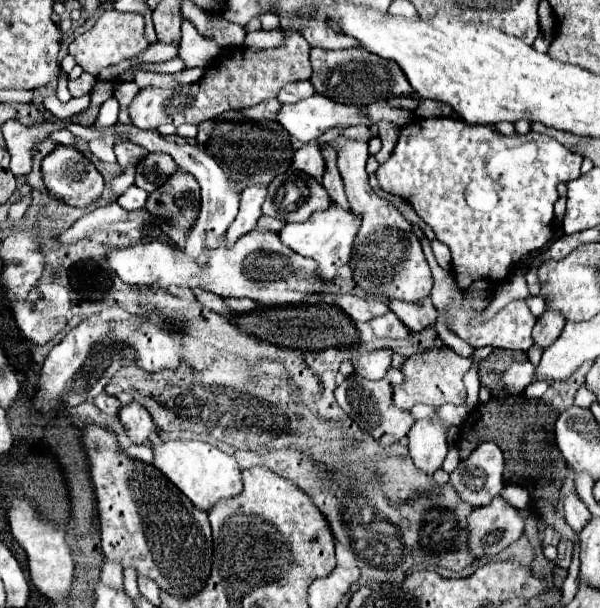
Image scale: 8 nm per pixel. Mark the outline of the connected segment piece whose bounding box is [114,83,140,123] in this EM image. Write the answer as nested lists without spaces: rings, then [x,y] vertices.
[[[120,83],[116,89],[114,89],[114,97],[118,99],[120,103],[120,123],[130,123],[128,119],[128,111],[126,107],[132,103],[132,99],[136,97],[136,93],[140,91],[140,87],[136,83]]]

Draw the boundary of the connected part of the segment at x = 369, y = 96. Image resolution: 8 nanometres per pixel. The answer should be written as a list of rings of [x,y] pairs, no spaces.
[[[362,47],[342,49],[342,51],[326,51],[326,49],[312,49],[312,77],[310,83],[318,95],[324,95],[332,101],[346,103],[346,105],[370,105],[380,99],[392,99],[396,95],[410,95],[410,83],[398,71],[398,65],[392,61],[382,61],[374,57],[374,53],[366,53]]]

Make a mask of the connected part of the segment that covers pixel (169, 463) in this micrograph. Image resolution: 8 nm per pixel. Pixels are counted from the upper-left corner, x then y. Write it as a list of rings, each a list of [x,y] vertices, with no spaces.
[[[176,439],[176,441],[154,441],[150,443],[150,447],[154,451],[152,467],[156,467],[162,475],[166,475],[202,511],[208,511],[214,503],[226,497],[234,497],[242,491],[238,463],[214,445],[202,441]]]

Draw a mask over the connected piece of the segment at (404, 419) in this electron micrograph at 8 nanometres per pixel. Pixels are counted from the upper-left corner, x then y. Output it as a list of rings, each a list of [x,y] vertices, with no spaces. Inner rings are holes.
[[[392,367],[386,371],[386,375],[380,381],[370,381],[360,377],[358,373],[352,373],[350,377],[338,383],[338,387],[334,389],[334,397],[336,397],[336,403],[354,419],[354,423],[358,423],[364,431],[368,431],[378,443],[392,445],[394,441],[402,439],[414,423],[408,411],[402,411],[392,403],[392,387],[400,381],[404,381],[402,371]]]

